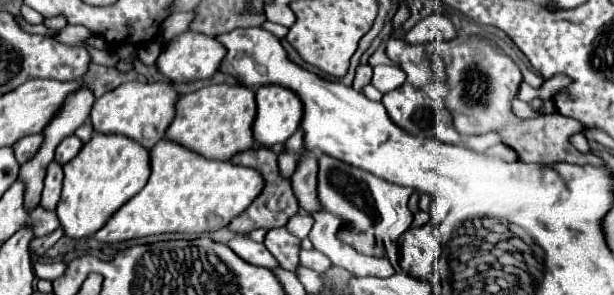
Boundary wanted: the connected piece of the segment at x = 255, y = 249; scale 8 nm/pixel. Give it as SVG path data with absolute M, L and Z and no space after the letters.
M234 236L232 240L228 240L228 248L234 250L242 260L256 264L256 266L264 266L264 268L276 268L276 258L264 248L264 244L258 244L254 240L250 240L248 236Z

